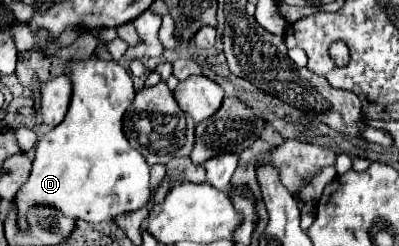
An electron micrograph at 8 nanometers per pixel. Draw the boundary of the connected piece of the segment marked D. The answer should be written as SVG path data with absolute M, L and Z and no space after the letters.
M96 55L68 61L64 75L72 79L72 101L64 121L38 141L30 177L16 193L20 229L26 229L24 219L32 205L50 205L90 223L150 205L148 163L130 147L122 127L122 117L136 95L132 75L118 61L104 61Z

